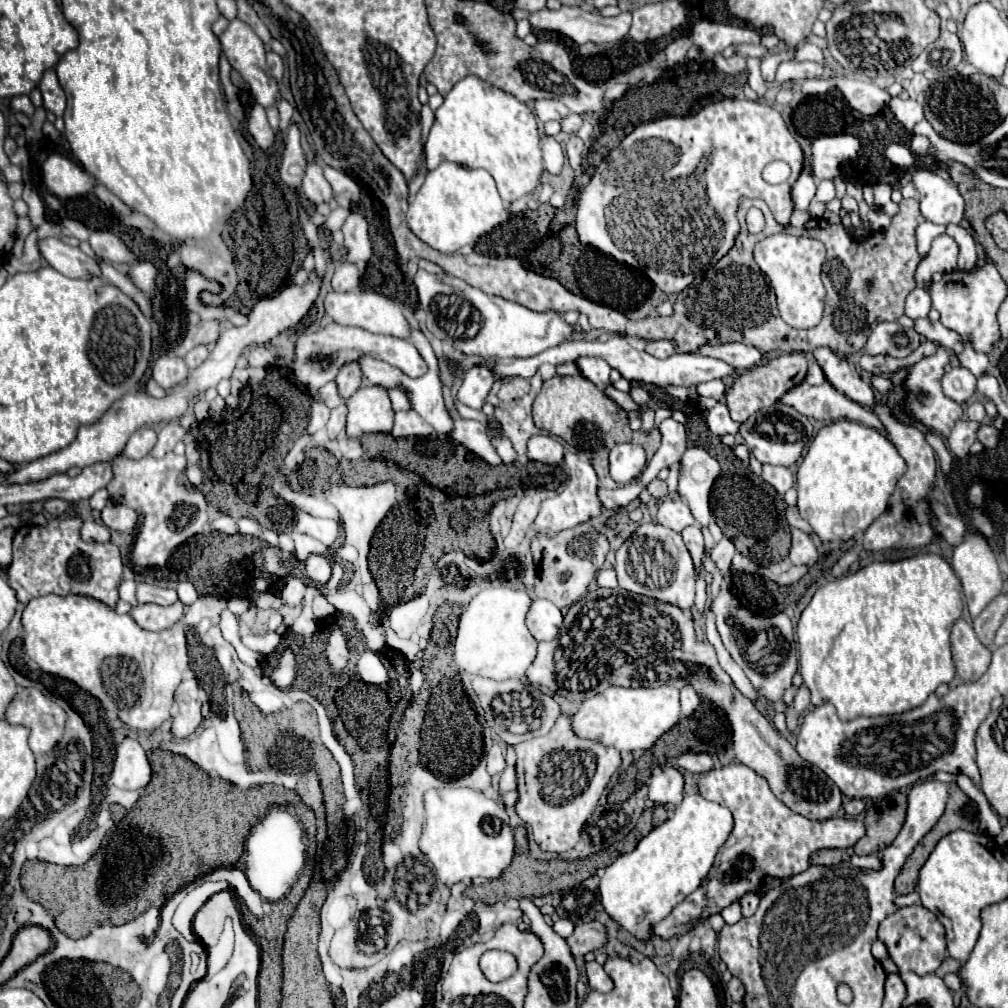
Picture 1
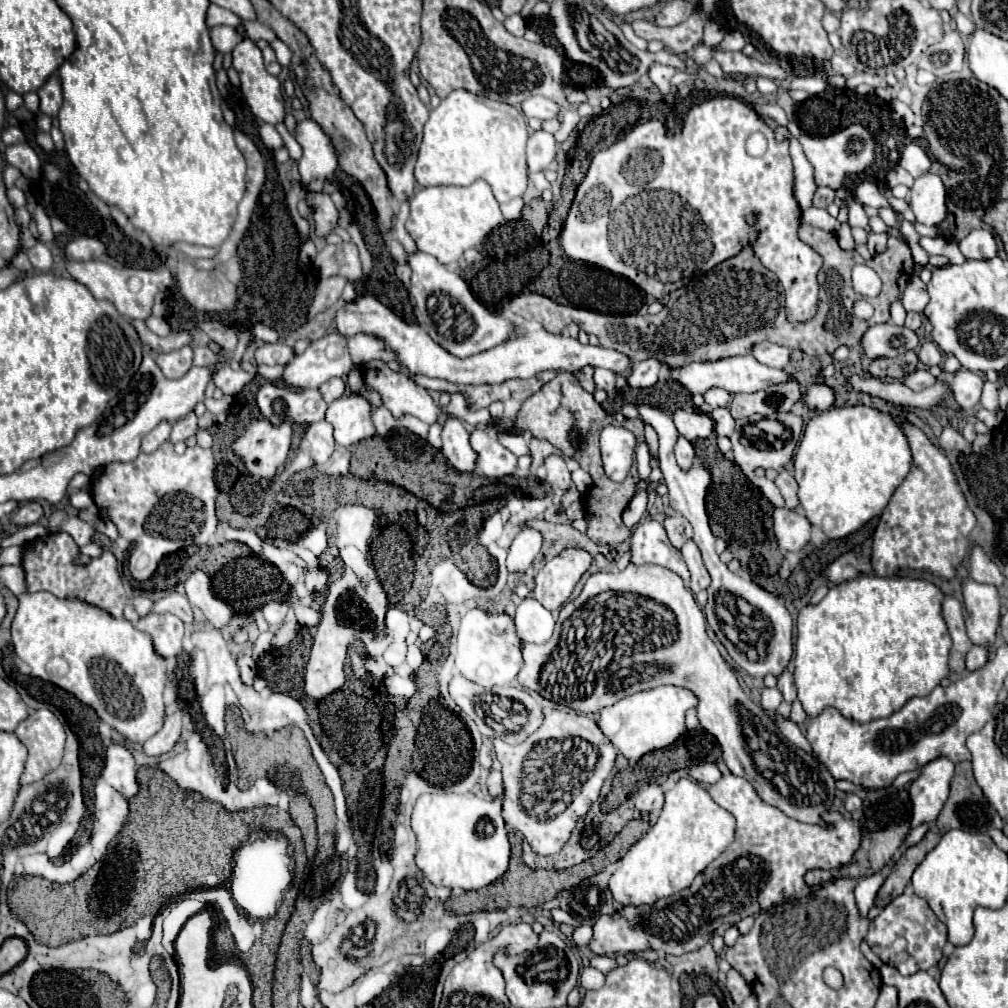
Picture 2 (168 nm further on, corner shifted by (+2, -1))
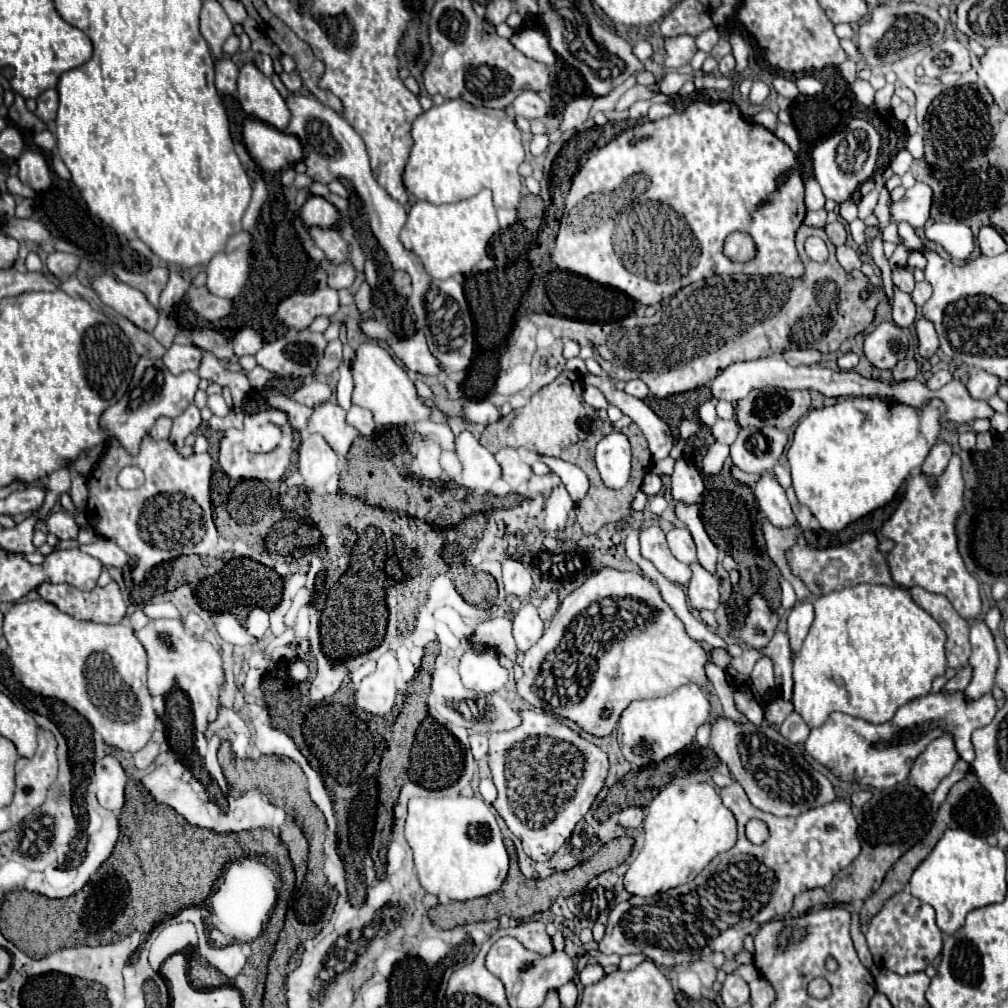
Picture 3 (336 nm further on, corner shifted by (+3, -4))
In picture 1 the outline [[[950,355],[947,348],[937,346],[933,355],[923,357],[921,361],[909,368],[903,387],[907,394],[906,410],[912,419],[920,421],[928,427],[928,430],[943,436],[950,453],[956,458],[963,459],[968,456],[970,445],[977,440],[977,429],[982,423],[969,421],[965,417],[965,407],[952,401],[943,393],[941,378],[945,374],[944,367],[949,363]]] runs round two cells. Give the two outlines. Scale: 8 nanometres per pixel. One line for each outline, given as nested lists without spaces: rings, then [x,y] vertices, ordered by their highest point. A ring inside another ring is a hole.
[[[937,346],[933,355],[923,357],[921,361],[909,368],[909,374],[903,386],[907,394],[905,401],[908,414],[912,419],[923,423],[928,430],[943,436],[944,439],[948,438],[954,424],[965,417],[965,407],[946,397],[941,386],[941,378],[945,374],[944,367],[949,363],[950,355],[947,348]]]
[[[966,417],[954,424],[952,432],[944,439],[947,449],[954,457],[963,459],[968,456],[970,445],[977,440],[976,433],[981,424],[969,421]]]

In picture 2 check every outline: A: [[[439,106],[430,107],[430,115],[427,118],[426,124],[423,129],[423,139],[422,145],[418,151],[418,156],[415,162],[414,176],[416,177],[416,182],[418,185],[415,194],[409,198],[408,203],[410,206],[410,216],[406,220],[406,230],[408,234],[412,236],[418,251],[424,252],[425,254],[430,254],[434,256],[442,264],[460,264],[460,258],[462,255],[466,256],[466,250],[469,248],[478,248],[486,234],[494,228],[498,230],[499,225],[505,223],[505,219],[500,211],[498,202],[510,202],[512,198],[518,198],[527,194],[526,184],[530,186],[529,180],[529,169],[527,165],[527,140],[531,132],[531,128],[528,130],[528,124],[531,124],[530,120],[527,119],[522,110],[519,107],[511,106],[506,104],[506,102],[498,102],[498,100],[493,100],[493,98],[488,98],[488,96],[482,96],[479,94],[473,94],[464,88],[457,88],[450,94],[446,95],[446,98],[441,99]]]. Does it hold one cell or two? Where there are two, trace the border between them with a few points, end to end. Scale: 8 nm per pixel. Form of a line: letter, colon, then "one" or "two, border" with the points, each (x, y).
A: two, border (418, 187), (437, 184), (468, 185), (481, 178), (491, 188), (493, 196), (498, 201)

